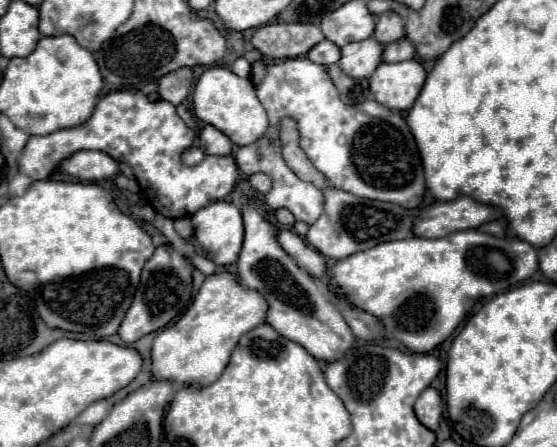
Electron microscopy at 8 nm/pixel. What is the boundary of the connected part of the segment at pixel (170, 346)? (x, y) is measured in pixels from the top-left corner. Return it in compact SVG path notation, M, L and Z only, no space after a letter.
M219 272L205 278L195 302L173 326L167 326L153 340L153 378L171 380L177 384L205 386L215 382L239 338L257 328L267 318L267 302L259 292L243 288L231 272Z

